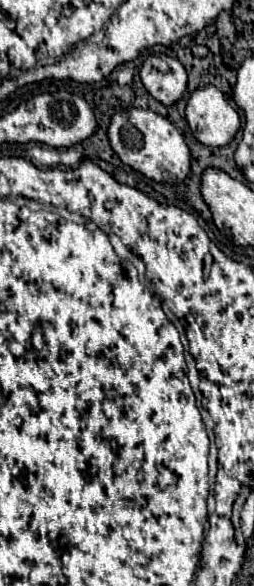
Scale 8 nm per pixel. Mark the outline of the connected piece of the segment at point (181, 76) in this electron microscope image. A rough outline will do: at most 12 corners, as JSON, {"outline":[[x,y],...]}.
{"outline":[[167,57],[169,73],[151,59],[141,67],[141,81],[153,99],[175,105],[187,91],[187,71]]}

